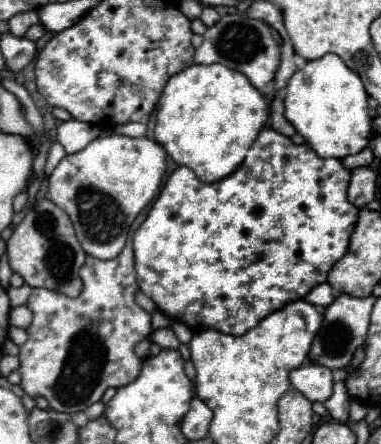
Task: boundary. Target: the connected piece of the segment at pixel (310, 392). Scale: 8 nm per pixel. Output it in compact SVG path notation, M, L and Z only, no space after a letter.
M306 364L290 372L292 386L310 402L326 402L332 394L332 370L322 364Z

